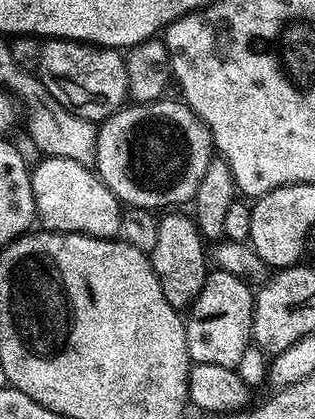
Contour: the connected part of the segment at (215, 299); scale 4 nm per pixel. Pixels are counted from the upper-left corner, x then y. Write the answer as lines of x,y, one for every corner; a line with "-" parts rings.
221,270
211,271
207,275
200,294
185,317
188,354
193,363
237,369
246,348
252,344
255,293
252,288
250,292
250,288
251,285
241,276

